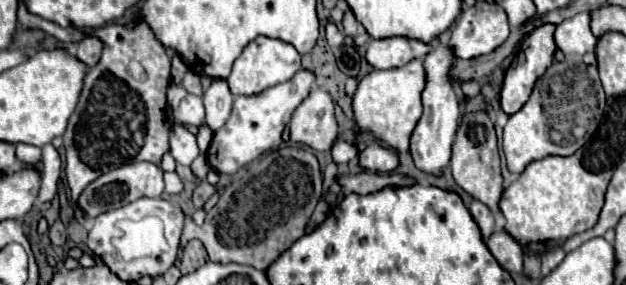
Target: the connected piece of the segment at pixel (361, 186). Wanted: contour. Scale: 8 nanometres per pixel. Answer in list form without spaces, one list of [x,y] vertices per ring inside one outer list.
[[[361,171],[359,175],[345,175],[339,177],[339,183],[343,185],[345,193],[359,193],[359,195],[369,195],[375,191],[381,191],[385,187],[411,187],[415,181],[403,173],[391,173],[391,175],[377,175],[377,173],[367,173]]]

